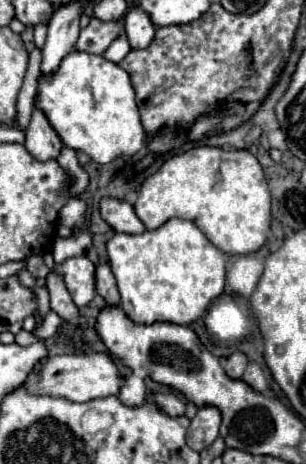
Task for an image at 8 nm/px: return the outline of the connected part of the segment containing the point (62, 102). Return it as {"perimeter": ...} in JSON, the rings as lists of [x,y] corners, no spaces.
{"perimeter":[[[74,50],[50,78],[40,74],[34,106],[46,114],[64,146],[86,152],[98,164],[108,164],[122,154],[136,156],[146,146],[146,132],[134,102],[130,76],[118,64],[102,56]]]}

